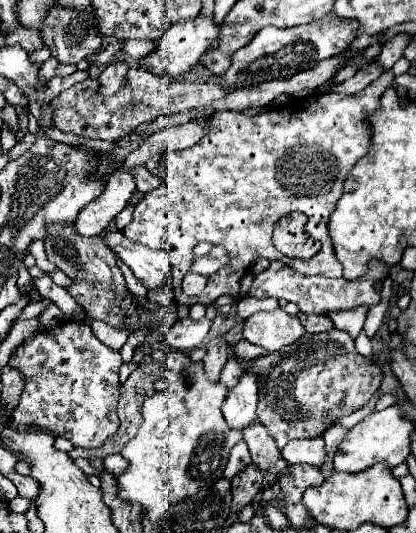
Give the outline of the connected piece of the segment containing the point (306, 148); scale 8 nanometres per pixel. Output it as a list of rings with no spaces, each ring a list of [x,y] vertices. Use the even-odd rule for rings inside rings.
[[[384,72],[354,96],[316,92],[254,118],[238,112],[216,112],[210,118],[212,130],[206,138],[186,150],[162,156],[160,164],[166,170],[162,184],[136,204],[132,222],[122,230],[124,236],[148,248],[162,248],[170,256],[176,302],[186,306],[208,306],[224,294],[238,296],[242,276],[258,258],[280,260],[306,276],[340,278],[342,264],[334,256],[328,220],[342,196],[348,172],[370,148],[368,116],[380,108],[380,96],[392,80],[394,74]],[[292,210],[308,216],[312,234],[322,242],[320,254],[310,260],[292,260],[272,244],[272,226]],[[198,242],[224,246],[232,260],[208,278],[202,294],[186,296],[180,284],[190,270],[192,248]]]

